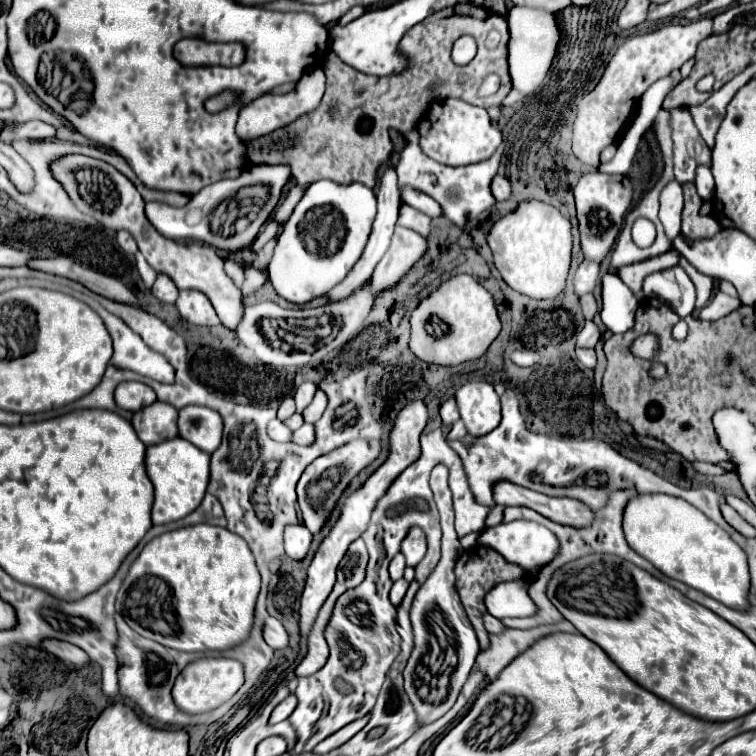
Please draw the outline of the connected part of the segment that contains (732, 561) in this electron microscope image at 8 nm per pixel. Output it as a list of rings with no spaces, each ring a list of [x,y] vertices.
[[[636,494],[624,508],[624,536],[634,552],[652,562],[668,578],[680,580],[730,608],[748,606],[750,572],[744,550],[728,536],[726,530],[708,520],[708,516],[704,516],[704,512],[700,512],[698,508],[692,508],[692,504],[688,504],[686,500],[668,494]]]

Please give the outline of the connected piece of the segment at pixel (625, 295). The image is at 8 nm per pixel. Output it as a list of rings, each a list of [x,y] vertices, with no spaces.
[[[604,274],[600,308],[600,320],[604,322],[604,326],[614,334],[628,332],[634,324],[636,308],[638,300],[626,288],[626,284],[620,284],[620,278],[616,274]]]

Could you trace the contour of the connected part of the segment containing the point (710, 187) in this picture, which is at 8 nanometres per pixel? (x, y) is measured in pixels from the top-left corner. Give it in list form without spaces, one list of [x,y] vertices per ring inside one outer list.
[[[708,166],[696,168],[696,178],[694,178],[698,194],[702,194],[702,200],[712,200],[714,196],[714,178]]]

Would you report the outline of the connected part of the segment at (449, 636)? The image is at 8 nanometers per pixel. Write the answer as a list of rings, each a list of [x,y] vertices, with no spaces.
[[[444,466],[433,468],[430,487],[442,520],[442,532],[444,532],[442,558],[414,596],[414,602],[410,608],[410,620],[414,628],[414,650],[404,668],[404,690],[418,714],[420,724],[430,724],[438,720],[454,706],[480,652],[476,632],[454,588],[454,564],[464,550],[454,532],[454,510],[452,510],[452,496],[448,486],[448,468]]]

